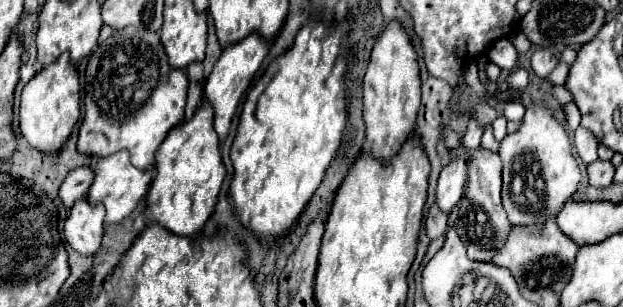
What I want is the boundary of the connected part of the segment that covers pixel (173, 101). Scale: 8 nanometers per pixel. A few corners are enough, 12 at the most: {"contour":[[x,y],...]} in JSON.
{"contour":[[159,34],[89,56],[79,152],[151,170],[183,120],[187,72]]}

